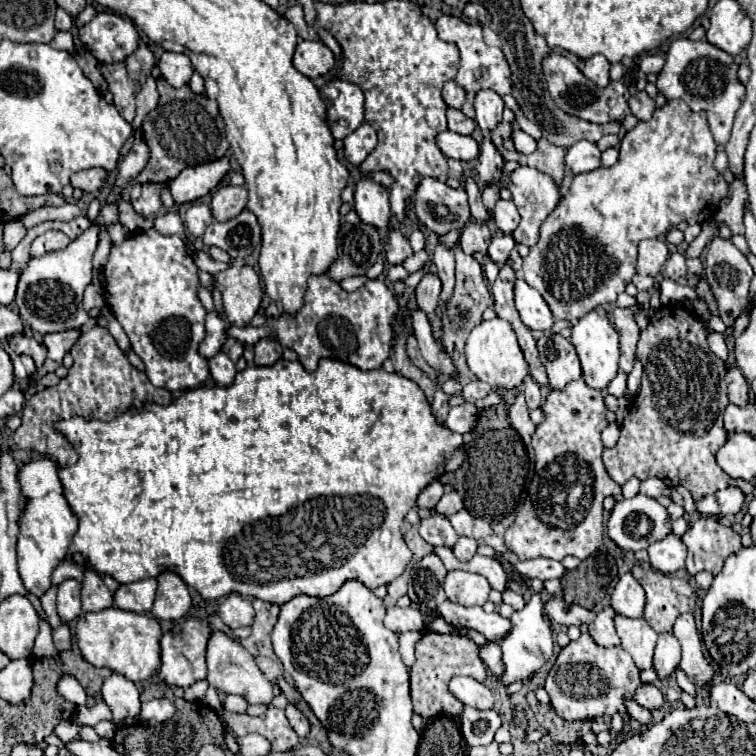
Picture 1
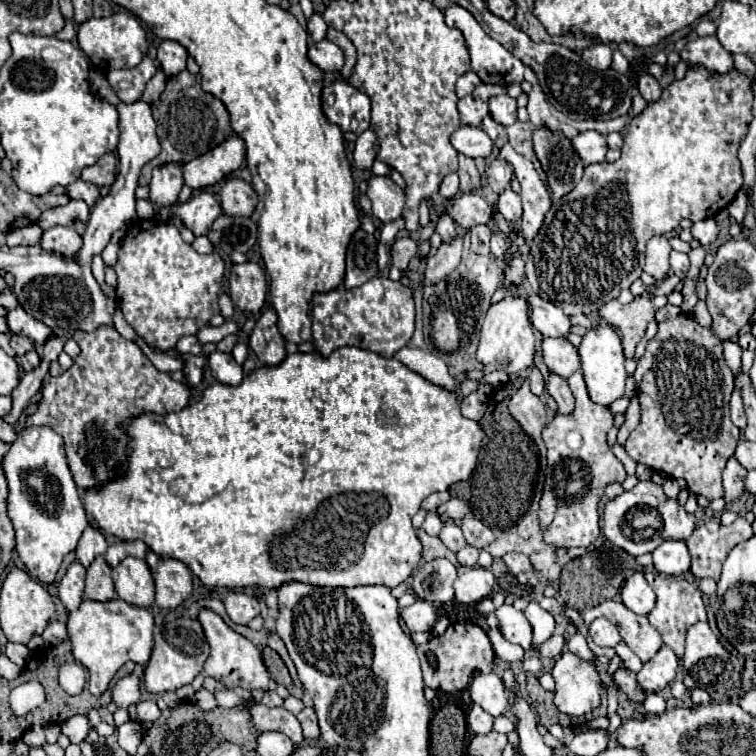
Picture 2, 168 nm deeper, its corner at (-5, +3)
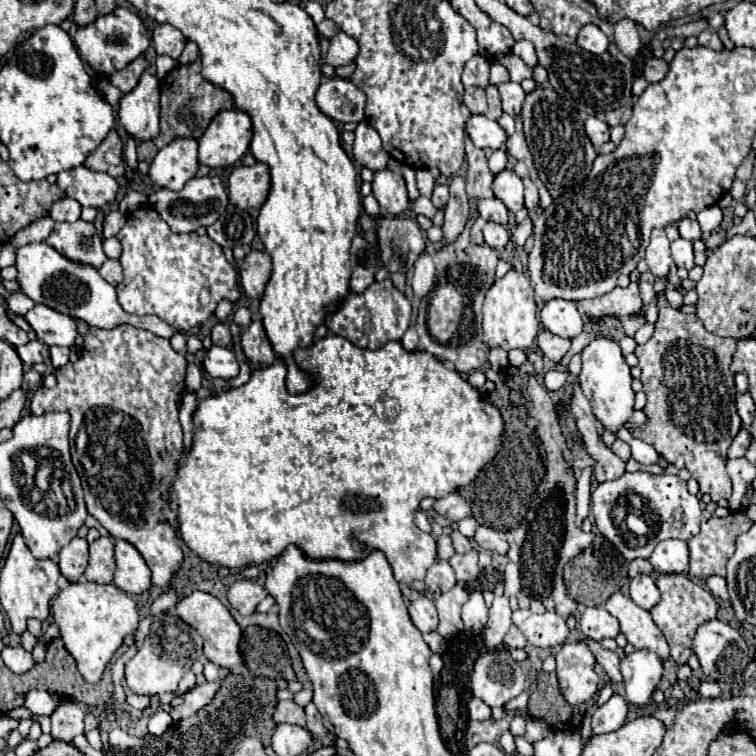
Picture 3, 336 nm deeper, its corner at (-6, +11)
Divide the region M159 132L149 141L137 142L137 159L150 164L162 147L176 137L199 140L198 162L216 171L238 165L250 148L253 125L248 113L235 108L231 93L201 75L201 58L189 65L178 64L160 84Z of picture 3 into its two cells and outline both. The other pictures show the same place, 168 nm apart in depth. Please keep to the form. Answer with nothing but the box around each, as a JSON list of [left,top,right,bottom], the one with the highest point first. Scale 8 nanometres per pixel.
[[137,58,235,164],[198,109,253,171]]

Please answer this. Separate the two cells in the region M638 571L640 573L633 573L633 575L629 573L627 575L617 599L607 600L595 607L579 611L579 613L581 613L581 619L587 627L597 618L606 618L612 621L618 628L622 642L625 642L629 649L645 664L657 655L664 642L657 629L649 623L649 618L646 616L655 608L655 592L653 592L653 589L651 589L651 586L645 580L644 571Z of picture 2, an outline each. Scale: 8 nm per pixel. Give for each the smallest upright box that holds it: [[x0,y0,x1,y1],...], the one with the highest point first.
[[618,571,656,616],[579,598,663,664]]

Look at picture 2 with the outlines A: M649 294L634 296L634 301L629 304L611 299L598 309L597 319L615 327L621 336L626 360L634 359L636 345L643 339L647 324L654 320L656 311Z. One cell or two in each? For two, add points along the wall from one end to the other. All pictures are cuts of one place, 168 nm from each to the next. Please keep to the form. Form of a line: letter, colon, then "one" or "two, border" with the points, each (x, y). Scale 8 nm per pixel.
A: one

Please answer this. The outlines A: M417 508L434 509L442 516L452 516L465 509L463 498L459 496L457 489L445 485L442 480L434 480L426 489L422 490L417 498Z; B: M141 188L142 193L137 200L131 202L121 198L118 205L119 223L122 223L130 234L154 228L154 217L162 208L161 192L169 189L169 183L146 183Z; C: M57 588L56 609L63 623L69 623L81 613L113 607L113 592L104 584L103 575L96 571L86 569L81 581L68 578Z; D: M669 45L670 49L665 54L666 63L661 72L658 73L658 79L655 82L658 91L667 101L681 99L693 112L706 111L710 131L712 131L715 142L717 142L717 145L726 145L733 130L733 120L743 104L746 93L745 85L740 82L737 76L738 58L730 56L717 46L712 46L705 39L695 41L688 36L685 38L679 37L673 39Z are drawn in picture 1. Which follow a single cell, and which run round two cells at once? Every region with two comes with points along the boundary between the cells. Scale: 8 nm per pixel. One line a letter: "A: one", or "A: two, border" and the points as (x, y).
A: two, border (444, 484), (443, 493), (434, 508)
B: two, border (132, 202), (133, 208), (138, 213), (145, 217), (153, 218)
C: two, border (81, 581), (80, 609), (82, 612)
D: one

